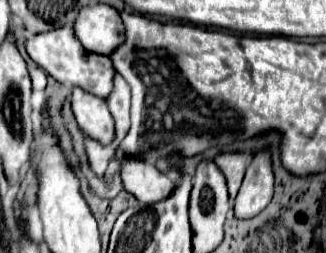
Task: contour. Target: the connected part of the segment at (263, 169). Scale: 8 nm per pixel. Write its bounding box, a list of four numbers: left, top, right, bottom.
[233,153,273,219]

